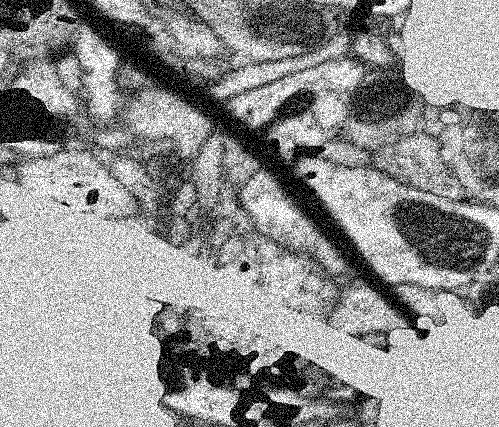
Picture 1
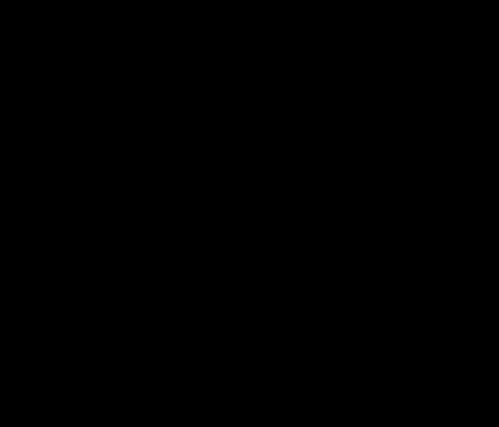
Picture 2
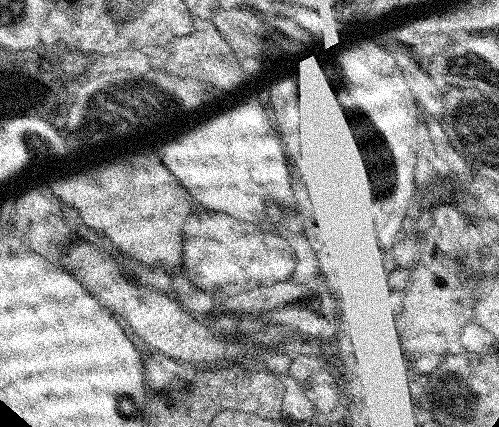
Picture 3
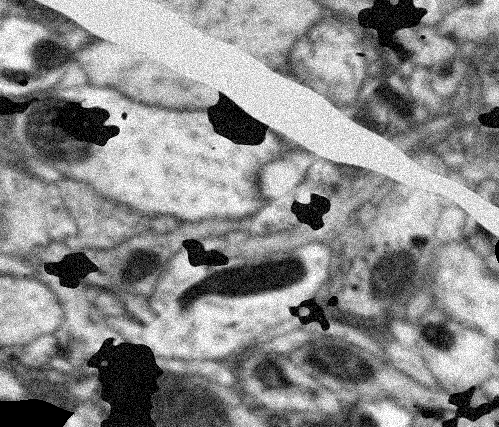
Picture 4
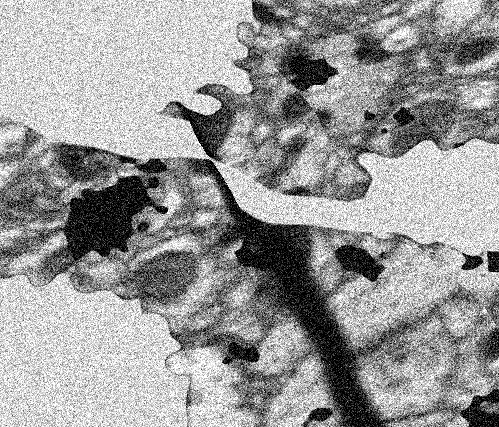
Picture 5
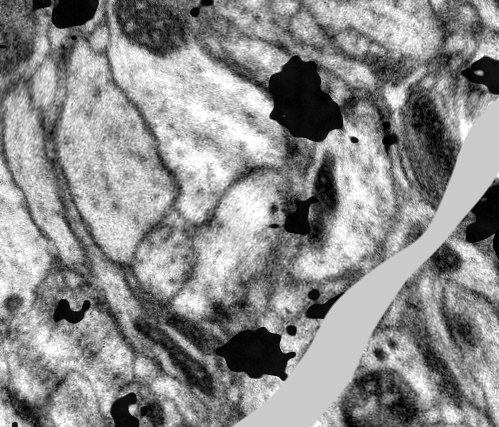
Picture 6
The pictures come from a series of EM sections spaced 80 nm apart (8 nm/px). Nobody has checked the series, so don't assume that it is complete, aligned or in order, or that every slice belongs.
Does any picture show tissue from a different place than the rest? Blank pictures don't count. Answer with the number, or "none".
5

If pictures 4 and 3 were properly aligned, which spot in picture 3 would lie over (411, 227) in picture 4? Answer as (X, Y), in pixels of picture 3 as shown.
(449, 309)

